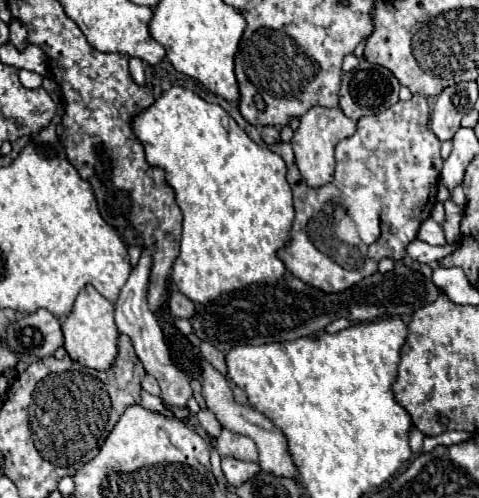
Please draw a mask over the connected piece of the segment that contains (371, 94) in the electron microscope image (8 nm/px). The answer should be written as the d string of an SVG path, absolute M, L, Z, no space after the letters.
M361 58L359 66L343 76L343 84L341 84L341 92L339 92L339 108L343 110L343 114L347 118L357 122L361 116L377 114L377 112L383 112L389 106L397 104L399 102L399 88L401 88L401 84L393 76L391 70L377 66L377 64L371 64L365 58Z

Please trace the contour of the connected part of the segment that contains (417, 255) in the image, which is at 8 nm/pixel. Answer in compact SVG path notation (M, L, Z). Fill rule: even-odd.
M413 240L407 248L405 248L405 256L417 262L437 262L443 256L447 256L451 252L449 246L431 246L423 240Z

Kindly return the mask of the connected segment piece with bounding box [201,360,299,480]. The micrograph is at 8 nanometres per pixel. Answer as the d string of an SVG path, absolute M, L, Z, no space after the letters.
M203 360L201 366L203 366L203 398L207 402L207 408L221 422L221 426L227 428L227 430L231 430L231 432L235 432L235 434L249 436L257 444L257 450L259 450L259 466L265 472L269 472L269 474L273 474L277 478L293 478L293 480L299 480L299 470L297 470L297 466L295 466L295 462L293 462L293 458L289 454L285 434L265 414L257 412L251 406L243 406L243 404L235 402L227 378L221 376L209 362Z

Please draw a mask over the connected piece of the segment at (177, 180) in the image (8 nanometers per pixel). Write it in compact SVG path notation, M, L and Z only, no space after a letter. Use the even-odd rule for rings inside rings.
M181 86L163 92L147 112L135 116L133 128L145 148L147 162L165 170L167 184L175 190L177 204L183 210L181 252L171 274L177 290L189 300L205 304L225 292L243 290L251 284L271 284L283 278L285 264L277 258L277 250L289 246L295 216L283 158L255 144L221 106L201 100L195 92Z

